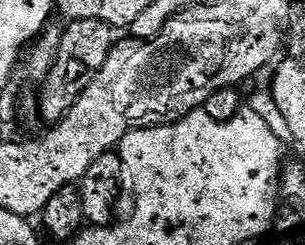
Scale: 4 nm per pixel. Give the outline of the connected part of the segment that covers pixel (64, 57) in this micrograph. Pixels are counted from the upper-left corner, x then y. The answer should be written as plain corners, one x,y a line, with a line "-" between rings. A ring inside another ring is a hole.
96,19
71,21
63,28
60,51
37,94
41,119
50,121
46,123
61,121
64,114
74,106
76,99
80,99
80,95
88,87
88,83
92,83
92,79
96,79
100,67
104,67
110,49
116,44
114,33
115,30
108,23

